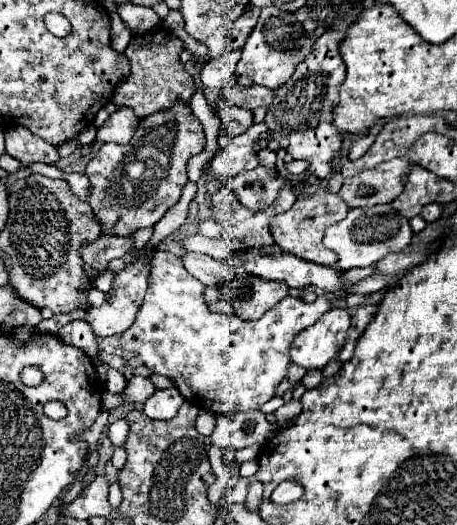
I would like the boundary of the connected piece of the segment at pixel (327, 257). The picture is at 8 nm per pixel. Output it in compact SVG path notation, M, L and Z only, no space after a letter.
M318 194L318 196L310 196L304 200L296 200L296 206L290 208L284 214L278 214L272 218L270 222L270 232L274 236L276 246L280 246L284 252L290 252L302 260L308 262L318 262L318 264L336 264L336 254L328 248L324 248L322 238L324 238L324 230L336 222L340 222L346 214L348 214L348 206L344 204L344 200L338 194Z

